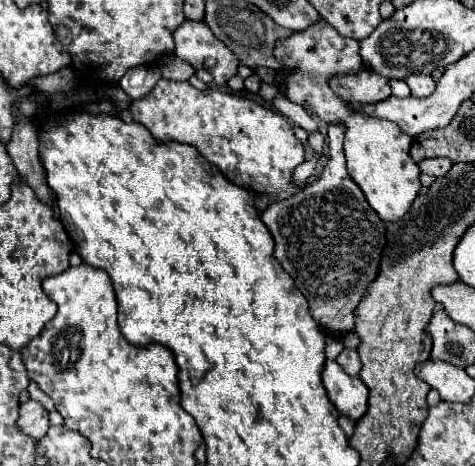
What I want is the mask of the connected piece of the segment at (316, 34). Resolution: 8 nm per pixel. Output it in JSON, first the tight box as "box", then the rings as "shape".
{"box":[274,20,420,222],"shape":[[[318,20],[318,26],[310,30],[292,32],[290,38],[276,42],[274,56],[280,62],[276,84],[286,84],[286,98],[306,108],[306,112],[318,116],[326,124],[342,124],[344,130],[344,156],[350,178],[362,188],[368,204],[378,212],[384,222],[400,220],[412,206],[420,190],[420,168],[410,158],[412,138],[404,134],[394,122],[380,120],[362,112],[356,112],[352,104],[334,94],[328,80],[334,76],[358,74],[362,58],[358,54],[358,42],[340,36],[330,24]]]}

